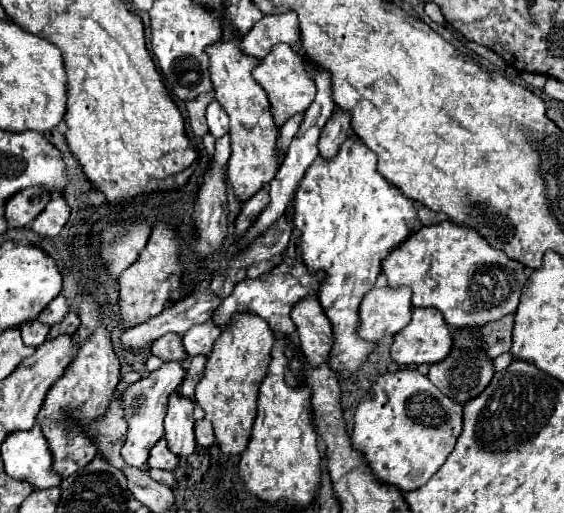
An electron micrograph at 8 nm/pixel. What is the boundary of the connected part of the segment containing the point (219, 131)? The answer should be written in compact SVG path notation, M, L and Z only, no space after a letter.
M217 100L207 106L207 126L215 138L221 138L229 132L229 116Z

